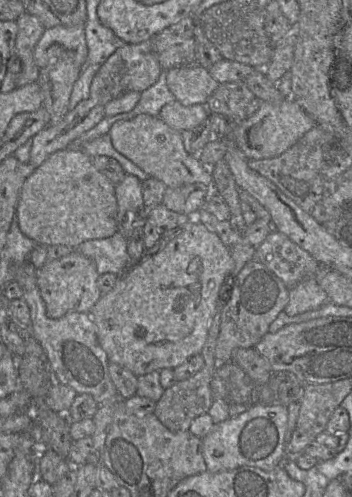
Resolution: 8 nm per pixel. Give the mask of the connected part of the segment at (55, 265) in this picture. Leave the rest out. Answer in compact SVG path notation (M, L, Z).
M77 251L53 260L38 269L37 286L46 306L47 317L59 319L72 312L89 313L102 296L97 285L98 276L93 260Z

